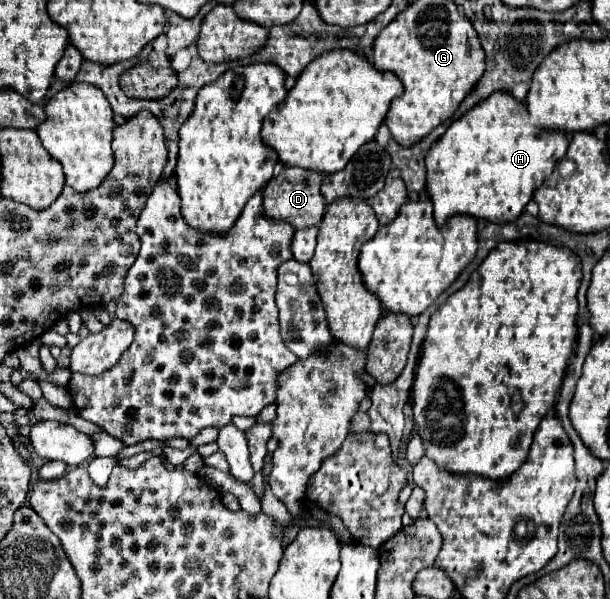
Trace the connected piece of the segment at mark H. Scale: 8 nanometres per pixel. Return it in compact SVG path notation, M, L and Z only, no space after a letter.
M496 92L466 112L466 116L454 120L442 138L434 142L426 154L426 190L434 204L434 220L438 226L454 214L470 214L474 218L486 218L496 224L514 222L524 206L530 202L534 190L554 172L560 158L568 148L568 136L562 130L534 128L528 122L526 104L516 100L510 92Z

